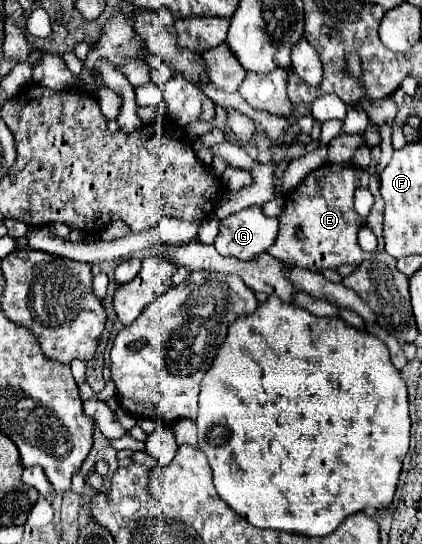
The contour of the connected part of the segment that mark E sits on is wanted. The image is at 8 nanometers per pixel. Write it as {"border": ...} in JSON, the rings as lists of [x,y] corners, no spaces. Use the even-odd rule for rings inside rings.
{"border":[[[351,163],[345,165],[321,165],[315,171],[311,171],[297,189],[293,189],[287,195],[285,209],[279,217],[279,235],[269,255],[277,257],[279,261],[287,265],[297,265],[305,267],[309,271],[321,271],[321,269],[337,269],[339,265],[345,263],[361,263],[363,259],[369,257],[359,243],[357,243],[357,233],[361,227],[369,227],[379,245],[377,251],[385,249],[383,243],[383,199],[379,195],[379,177],[375,173],[369,173],[361,167],[355,167]],[[359,187],[365,187],[371,191],[375,197],[375,203],[371,207],[371,213],[367,219],[359,217],[353,209],[355,201],[355,191]]]}

